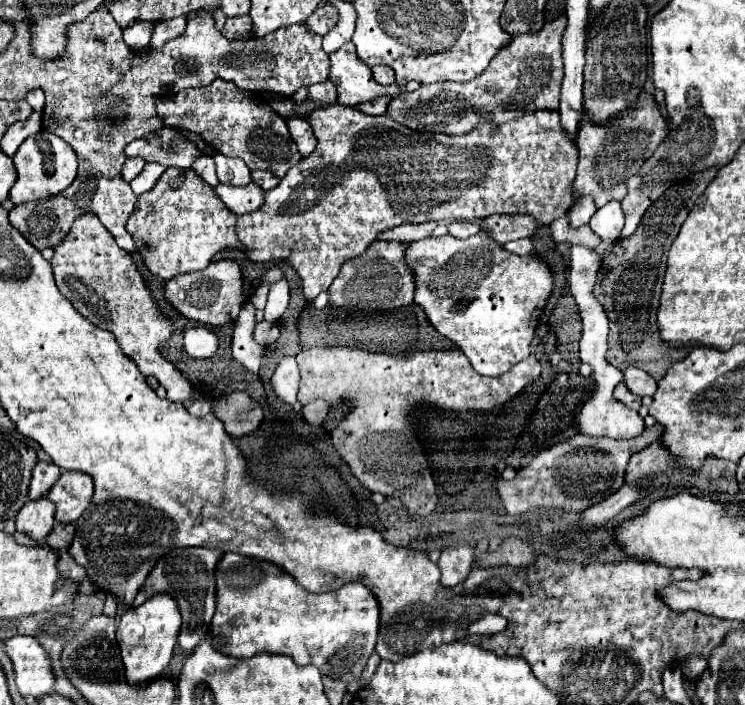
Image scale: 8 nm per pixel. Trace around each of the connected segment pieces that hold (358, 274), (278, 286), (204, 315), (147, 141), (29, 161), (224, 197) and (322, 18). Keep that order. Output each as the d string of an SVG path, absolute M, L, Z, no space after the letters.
M372 241L372 245L352 261L346 261L332 281L330 305L354 311L386 311L414 301L412 269L406 265L406 243L400 241Z
M280 279L270 287L270 295L268 295L268 303L264 309L264 319L268 319L270 323L276 323L282 313L288 307L288 299L290 299L290 291L288 291L288 281Z
M226 259L210 263L204 271L192 271L168 279L164 283L164 297L180 315L210 327L222 327L234 323L246 301L242 293L240 267L234 261L226 261Z
M164 127L148 137L136 139L124 147L126 159L142 157L146 163L160 163L164 167L188 169L202 153L192 141L188 141L178 131Z
M42 129L38 133L30 135L20 145L20 149L14 155L14 167L18 171L18 181L14 183L14 187L10 191L10 201L14 205L22 205L22 203L48 199L48 197L62 193L76 179L78 161L76 161L76 153L72 151L72 147L66 141L60 141L60 137Z
M216 185L216 197L232 211L232 213L252 213L258 209L260 201L264 201L264 191L258 185L234 187L234 185Z
M320 5L308 19L306 19L308 27L318 33L318 35L326 35L336 23L338 23L338 11L332 5Z

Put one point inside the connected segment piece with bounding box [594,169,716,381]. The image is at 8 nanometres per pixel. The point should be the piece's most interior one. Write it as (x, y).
(629, 285)

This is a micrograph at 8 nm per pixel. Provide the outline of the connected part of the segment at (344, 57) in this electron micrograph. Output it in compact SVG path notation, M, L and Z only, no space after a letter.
M352 43L342 45L338 51L330 55L330 81L338 91L338 103L356 107L374 97L400 93L400 86L394 82L384 89L372 79L372 71L356 57L356 49Z

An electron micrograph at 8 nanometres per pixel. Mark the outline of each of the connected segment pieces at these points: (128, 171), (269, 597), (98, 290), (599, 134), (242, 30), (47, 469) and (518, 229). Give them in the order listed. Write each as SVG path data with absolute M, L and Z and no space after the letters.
M136 159L136 161L126 161L124 163L124 167L122 167L122 177L124 177L124 181L126 183L130 183L132 179L136 179L142 171L138 171L138 165L142 167L142 161L140 159Z
M226 551L216 565L216 613L212 617L208 639L216 649L232 657L252 657L256 653L282 653L292 657L298 665L314 665L322 675L332 679L358 679L368 655L374 651L380 611L378 601L368 587L360 583L348 583L330 593L310 593L296 585L288 573L276 569L276 565L244 557L240 553Z
M96 215L78 217L76 227L72 227L68 237L54 249L50 263L60 293L74 305L74 309L100 329L112 331L124 353L136 361L138 369L144 375L158 377L170 401L188 405L194 393L192 383L158 353L158 347L170 339L172 325L160 315L142 275L134 265L134 259L116 245L110 233L100 227L100 219Z
M644 91L640 93L638 105L624 111L620 119L610 125L600 127L584 117L580 123L580 133L576 137L580 161L572 191L584 189L584 193L592 193L592 197L596 197L596 207L606 205L612 199L622 201L622 197L626 195L626 179L640 173L644 161L656 151L666 135L668 121L660 115L656 101Z
M238 15L238 17L228 17L226 23L224 23L224 37L228 39L248 39L250 33L248 29L252 27L250 23L250 17L248 15Z
M38 461L36 469L34 469L34 475L32 475L32 481L30 481L30 489L28 489L28 497L30 499L40 499L44 497L54 481L62 475L62 469L52 465L52 463L46 463L46 461Z
M492 215L480 221L480 229L482 231L490 231L492 239L500 245L514 241L514 239L522 239L522 237L530 237L536 231L536 221L532 221L532 217L504 217L504 215Z

